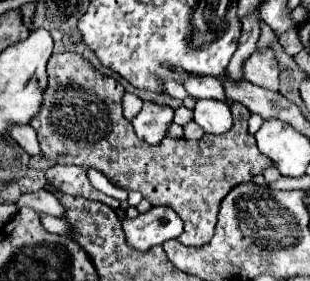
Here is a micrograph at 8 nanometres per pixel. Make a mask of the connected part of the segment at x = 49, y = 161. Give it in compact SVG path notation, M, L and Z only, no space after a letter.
M54 53L48 61L48 89L44 93L42 111L32 121L32 127L38 133L44 159L32 157L30 165L36 169L46 169L54 163L78 165L84 169L94 167L102 171L114 185L122 189L140 191L142 197L148 199L152 205L166 205L174 209L184 221L184 231L178 241L188 247L200 247L212 239L218 205L228 195L228 191L240 183L250 183L254 175L262 173L272 165L270 159L266 159L266 155L258 151L254 135L248 133L248 107L242 107L240 103L230 103L230 109L234 125L222 135L204 135L200 141L166 137L158 145L148 145L146 141L138 141L132 123L120 117L120 83L114 77L100 73L78 53Z

